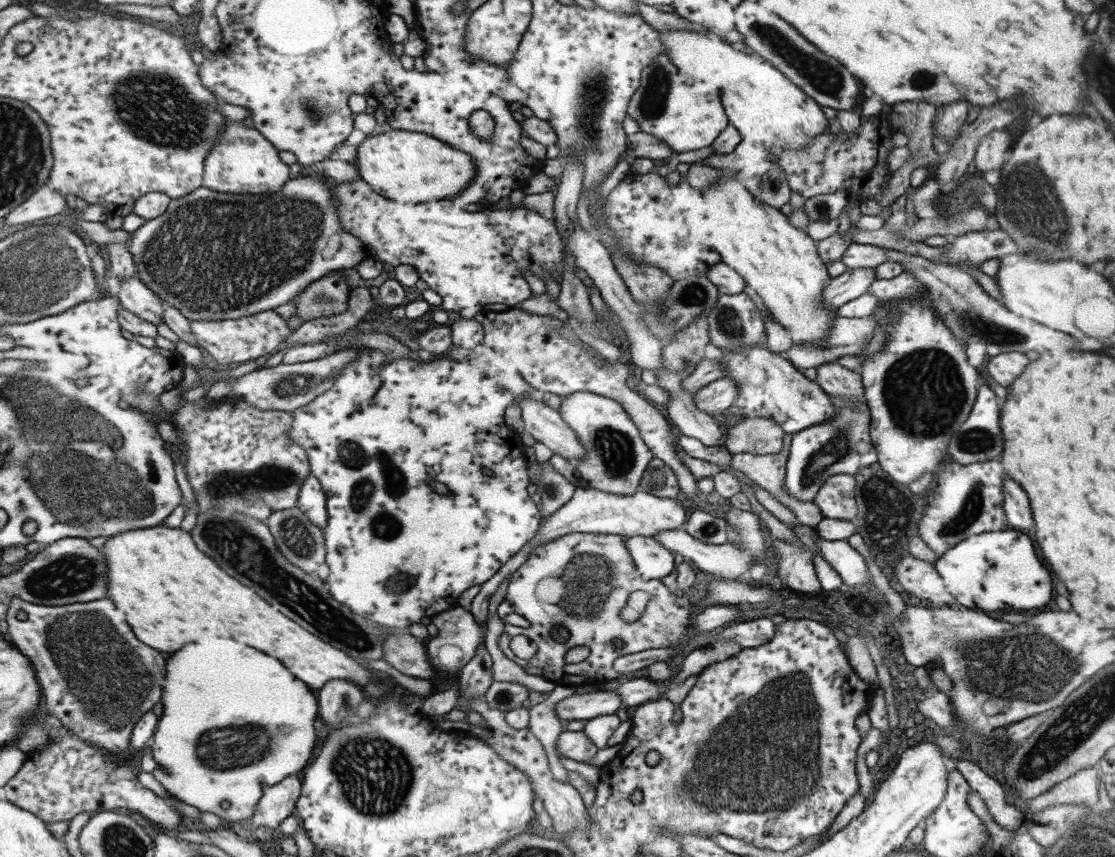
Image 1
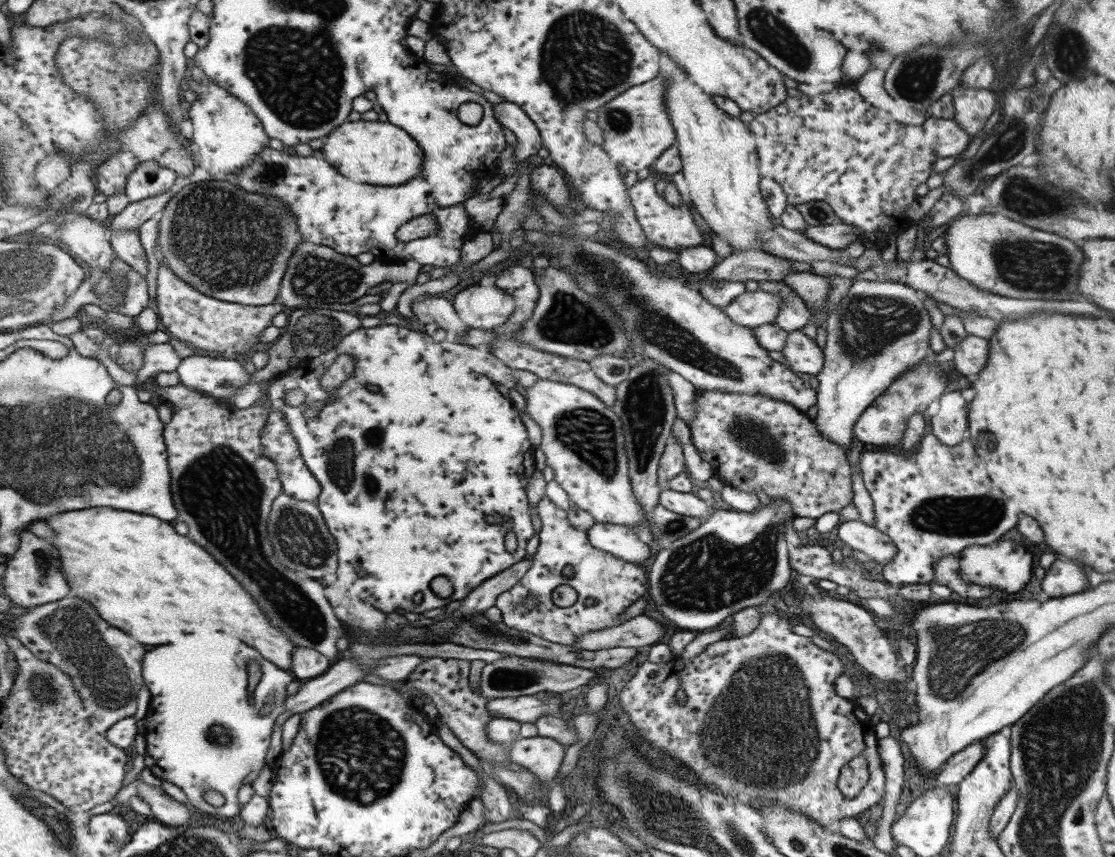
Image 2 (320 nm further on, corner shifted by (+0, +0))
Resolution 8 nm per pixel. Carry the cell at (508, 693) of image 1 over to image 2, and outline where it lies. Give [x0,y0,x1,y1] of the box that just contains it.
[479,655,595,700]

